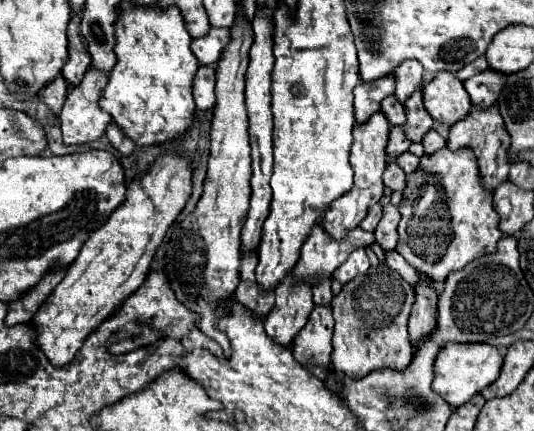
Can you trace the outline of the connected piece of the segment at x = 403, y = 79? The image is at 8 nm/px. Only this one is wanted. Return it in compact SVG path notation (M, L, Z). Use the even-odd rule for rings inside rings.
M407 60L401 66L397 66L395 68L395 80L397 80L395 96L397 96L399 102L405 102L423 84L423 66L421 66L421 62Z

